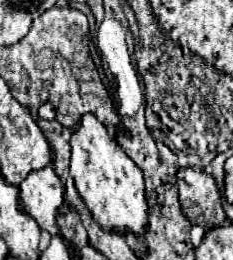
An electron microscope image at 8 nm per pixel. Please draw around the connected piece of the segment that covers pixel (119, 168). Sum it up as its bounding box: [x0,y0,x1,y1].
[71,115,149,235]

